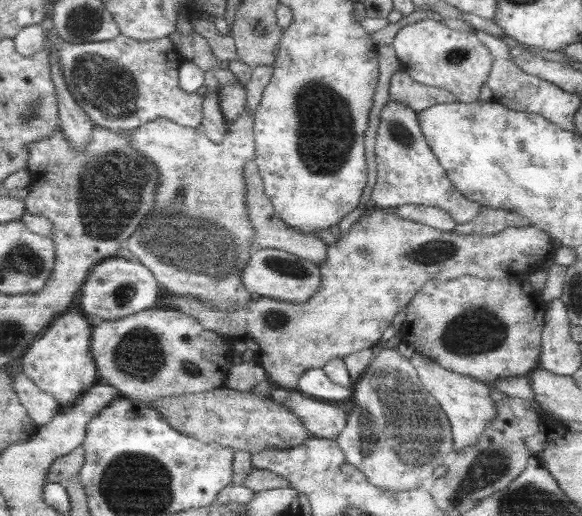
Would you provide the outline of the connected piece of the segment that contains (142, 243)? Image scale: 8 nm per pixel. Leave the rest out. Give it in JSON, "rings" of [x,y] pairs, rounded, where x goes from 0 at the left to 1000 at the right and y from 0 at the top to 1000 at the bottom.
{"rings":[[[438,128],[433,136],[433,149],[419,169],[426,221],[418,221],[393,242],[393,254],[380,277],[368,277],[338,250],[313,246],[287,229],[270,229],[247,238],[223,258],[227,287],[268,320],[277,351],[266,374],[265,401],[246,422],[242,440],[216,463],[213,477],[225,486],[234,506],[242,508],[259,525],[275,554],[304,572],[337,576],[351,587],[371,591],[375,599],[388,599],[390,589],[424,591],[433,581],[430,566],[419,558],[414,545],[414,525],[421,521],[430,500],[430,486],[438,484],[433,479],[436,444],[423,403],[418,326],[431,310],[440,308],[435,266],[436,223],[452,188],[455,167],[469,143],[469,130]]]}

